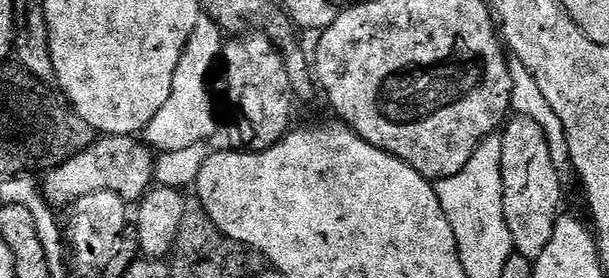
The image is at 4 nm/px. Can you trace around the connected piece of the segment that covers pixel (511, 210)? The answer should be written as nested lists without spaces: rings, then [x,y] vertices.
[[[513,116],[503,126],[499,136],[502,139],[502,211],[506,215],[506,227],[510,227],[512,248],[535,262],[542,251],[546,251],[550,235],[554,235],[556,220],[562,215],[562,173],[556,169],[551,158],[550,143],[534,119]]]

